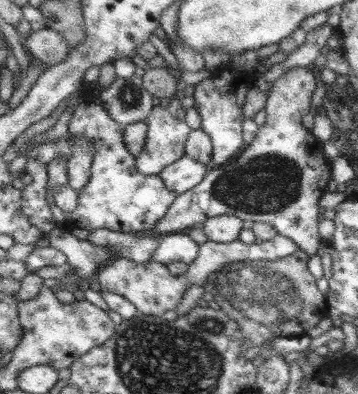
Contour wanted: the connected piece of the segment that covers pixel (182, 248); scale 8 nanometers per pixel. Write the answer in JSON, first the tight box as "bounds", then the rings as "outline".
{"bounds":[151,232,199,265],"outline":[[[185,232],[162,234],[159,236],[155,253],[151,255],[151,261],[165,265],[169,262],[183,262],[189,265],[198,254],[199,244]]]}

